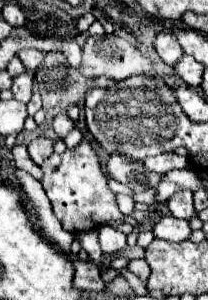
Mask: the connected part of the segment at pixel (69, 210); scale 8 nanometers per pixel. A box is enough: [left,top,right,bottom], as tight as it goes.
[42,140,124,232]

